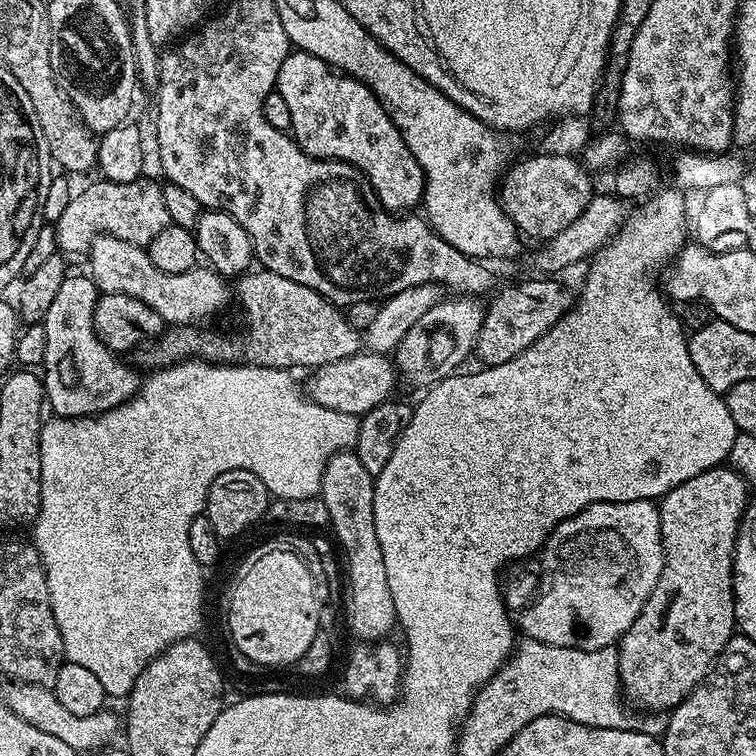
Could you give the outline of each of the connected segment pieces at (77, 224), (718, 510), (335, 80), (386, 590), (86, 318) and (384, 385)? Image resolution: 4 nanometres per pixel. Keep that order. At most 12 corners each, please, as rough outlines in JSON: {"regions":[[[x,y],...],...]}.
{"regions":[[[149,178],[97,179],[54,221],[61,253],[98,230],[146,246],[172,223]],[[747,487],[659,501],[660,583],[618,641],[623,695],[678,707],[734,635]],[[309,52],[275,91],[318,160],[368,175],[379,203],[412,210],[424,171],[380,99]],[[355,451],[320,483],[344,551],[344,612],[360,642],[397,627],[374,530],[374,477]],[[65,275],[42,323],[44,358],[99,414],[142,380],[92,329],[91,275]],[[389,357],[321,364],[312,403],[363,416],[393,395]]]}

